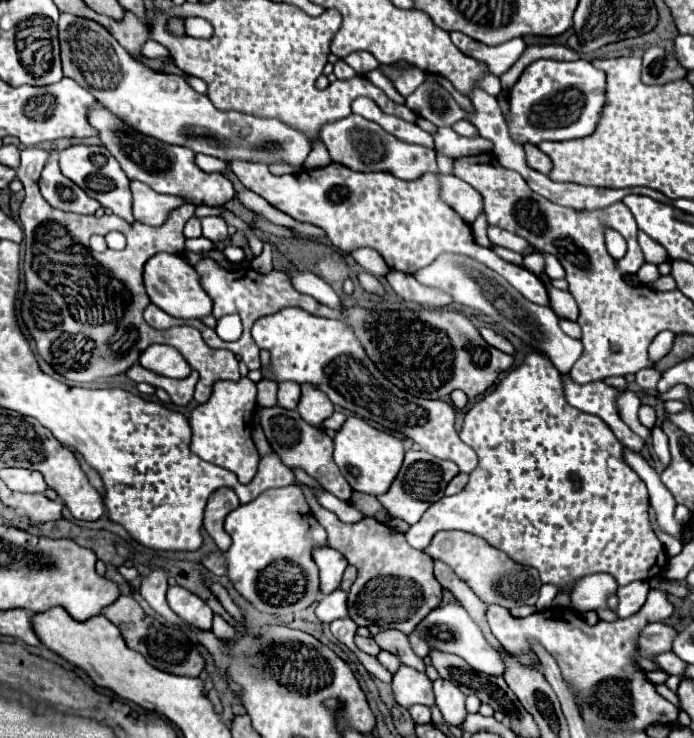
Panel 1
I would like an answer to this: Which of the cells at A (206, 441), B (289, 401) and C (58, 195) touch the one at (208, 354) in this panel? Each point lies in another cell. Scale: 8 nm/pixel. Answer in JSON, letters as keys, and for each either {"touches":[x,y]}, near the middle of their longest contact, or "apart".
{"A":{"touches":[213,387]},"B":"apart","C":{"touches":[48,202]}}

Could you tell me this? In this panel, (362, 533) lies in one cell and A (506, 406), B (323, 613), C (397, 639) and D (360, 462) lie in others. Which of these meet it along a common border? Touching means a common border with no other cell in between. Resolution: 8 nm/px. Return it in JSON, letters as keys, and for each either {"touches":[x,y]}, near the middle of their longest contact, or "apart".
{"A":{"touches":[411,545]},"B":{"touches":[346,604]},"C":{"touches":[396,629]},"D":"apart"}

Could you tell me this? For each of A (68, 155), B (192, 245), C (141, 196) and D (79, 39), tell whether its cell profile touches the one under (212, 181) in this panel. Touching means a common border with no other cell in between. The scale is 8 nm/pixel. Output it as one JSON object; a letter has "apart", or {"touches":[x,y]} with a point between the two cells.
{"A":{"touches":[115,160]},"B":"apart","C":{"touches":[158,192]},"D":{"touches":[142,132]}}

